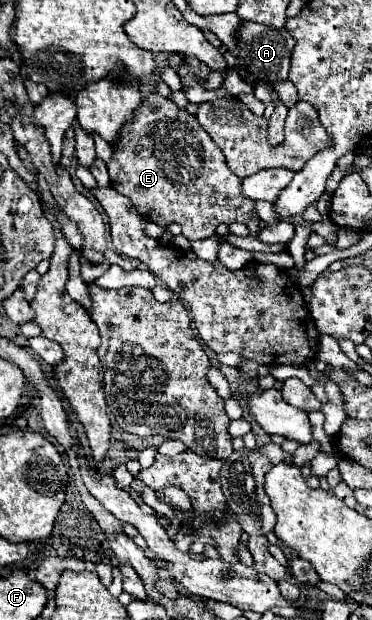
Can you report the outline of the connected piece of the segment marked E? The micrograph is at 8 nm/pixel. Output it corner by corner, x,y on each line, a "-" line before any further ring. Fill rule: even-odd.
152,93
150,97
146,97
140,103
140,107
134,111
134,119
126,123
122,131
122,139
114,147
112,161
108,163
108,173
110,173
112,187
118,193
126,195
144,219
154,221
156,225
162,225
162,227
168,227
170,223
178,223
182,227
182,235
190,241
212,237
214,229
220,223
246,225
248,221
258,219
254,211
254,201
240,191
242,179
236,177
226,167
226,159
220,147
216,147
210,135
200,127
198,119
188,111
180,109
174,101
160,97
158,93

